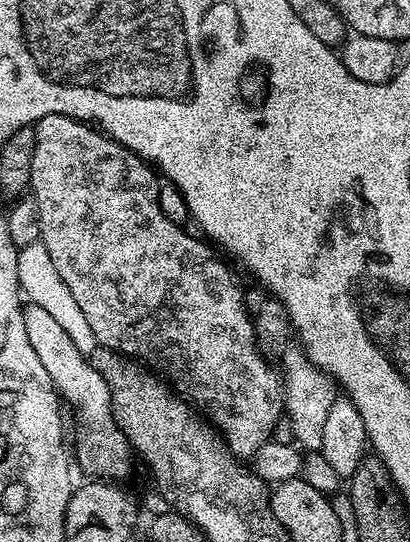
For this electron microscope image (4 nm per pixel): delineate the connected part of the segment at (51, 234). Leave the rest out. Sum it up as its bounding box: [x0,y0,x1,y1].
[28,113,285,458]

